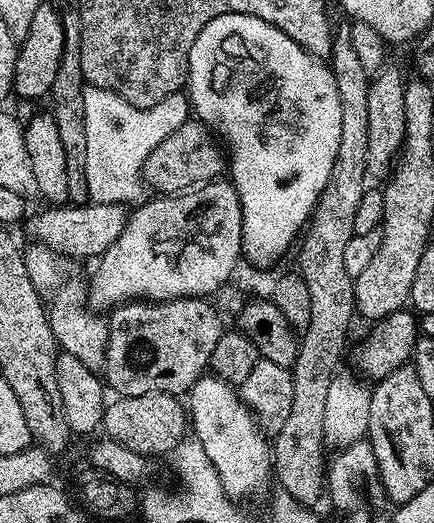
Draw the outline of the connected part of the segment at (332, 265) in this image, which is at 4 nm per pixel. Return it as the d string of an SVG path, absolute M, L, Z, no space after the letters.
M346 23L335 25L332 34L330 67L338 86L342 123L338 151L327 185L313 212L306 236L298 256L298 274L310 291L310 324L301 335L300 348L290 371L294 382L294 399L285 425L274 434L273 473L279 487L307 506L323 497L326 486L326 441L324 424L326 397L330 382L337 375L338 362L346 342L352 316L355 317L356 300L353 298L354 278L346 273L346 245L355 235L354 217L359 199L368 184L366 166L368 81L370 73L362 70L362 61L354 54L352 30Z

